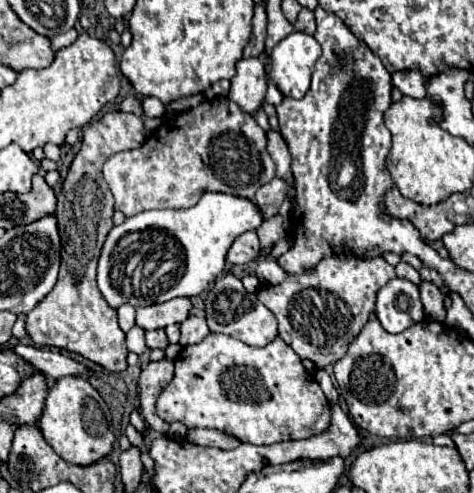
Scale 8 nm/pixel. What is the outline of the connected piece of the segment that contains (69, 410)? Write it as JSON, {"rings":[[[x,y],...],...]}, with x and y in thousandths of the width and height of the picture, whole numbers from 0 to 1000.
{"rings":[[[131,765],[122,769],[97,805],[93,838],[80,854],[80,866],[110,911],[143,939],[156,943],[194,943],[232,923],[241,903],[241,870],[236,870],[232,830],[207,793],[173,765]]]}

